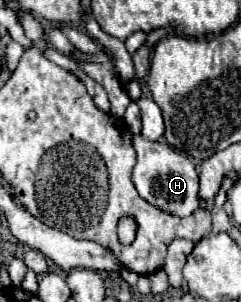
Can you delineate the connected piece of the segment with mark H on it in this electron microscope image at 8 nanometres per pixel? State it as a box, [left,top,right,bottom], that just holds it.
[132,136,200,216]

